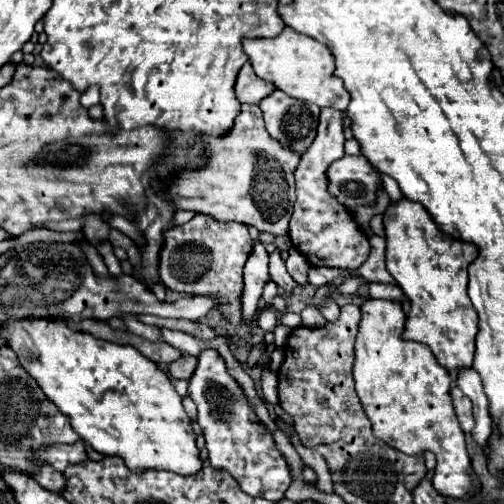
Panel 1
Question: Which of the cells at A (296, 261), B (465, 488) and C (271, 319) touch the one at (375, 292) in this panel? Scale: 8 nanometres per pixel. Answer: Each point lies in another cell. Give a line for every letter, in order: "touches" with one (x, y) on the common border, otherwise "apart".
A: apart
B: touches (391, 300)
C: apart

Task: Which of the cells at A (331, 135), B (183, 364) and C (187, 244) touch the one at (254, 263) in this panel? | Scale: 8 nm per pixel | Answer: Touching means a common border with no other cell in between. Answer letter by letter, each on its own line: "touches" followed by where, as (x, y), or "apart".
A: apart
B: apart
C: touches (243, 282)

